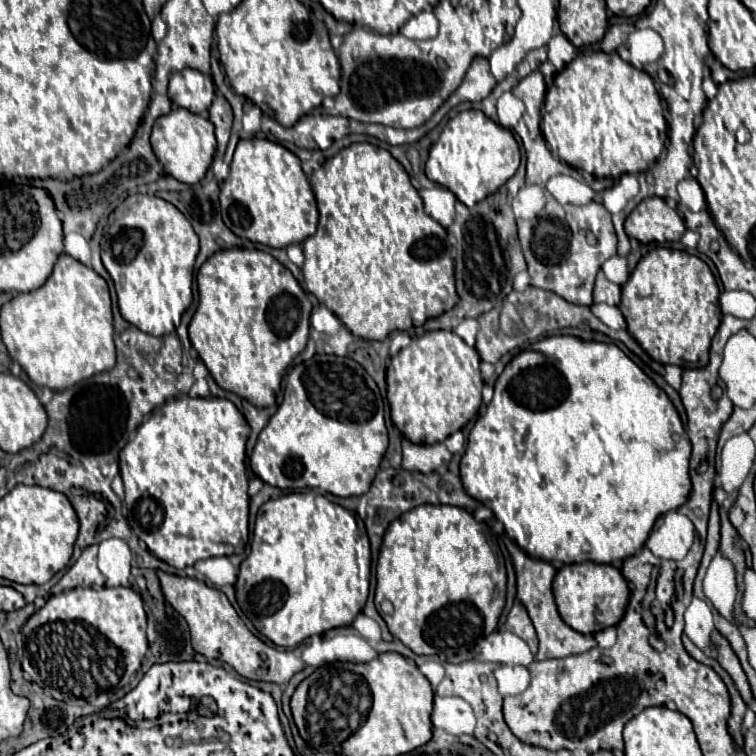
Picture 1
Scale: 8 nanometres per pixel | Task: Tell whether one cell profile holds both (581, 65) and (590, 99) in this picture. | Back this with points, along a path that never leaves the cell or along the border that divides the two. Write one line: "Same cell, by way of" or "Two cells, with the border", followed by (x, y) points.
Same cell, by way of (584, 82)

